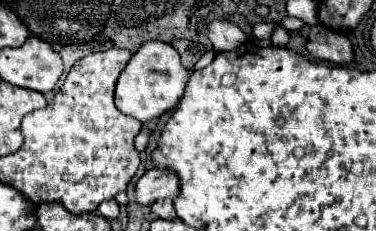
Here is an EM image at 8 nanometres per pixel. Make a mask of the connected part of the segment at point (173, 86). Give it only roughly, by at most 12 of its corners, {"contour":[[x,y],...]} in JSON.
{"contour":[[144,42],[116,84],[142,124],[174,108],[190,70],[166,42]]}

